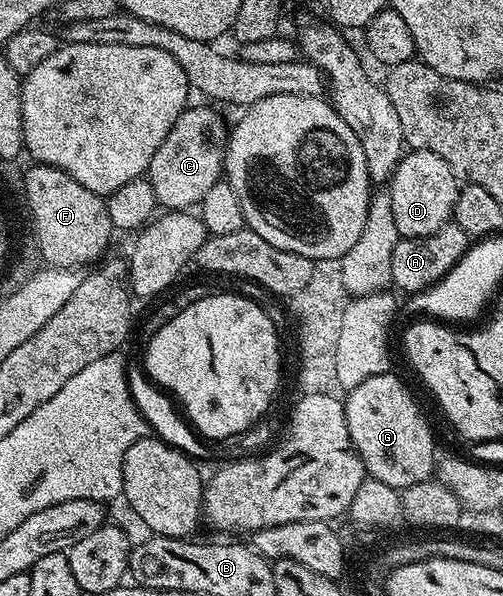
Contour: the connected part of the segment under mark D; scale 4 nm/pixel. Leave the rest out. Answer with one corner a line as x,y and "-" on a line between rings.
409,150
395,168
392,178
387,183
387,192
391,196
391,212
395,216
395,228
399,228
402,238
422,238
439,232
445,222
450,221
455,208
459,180
447,168
447,160
435,156
435,152
426,150

